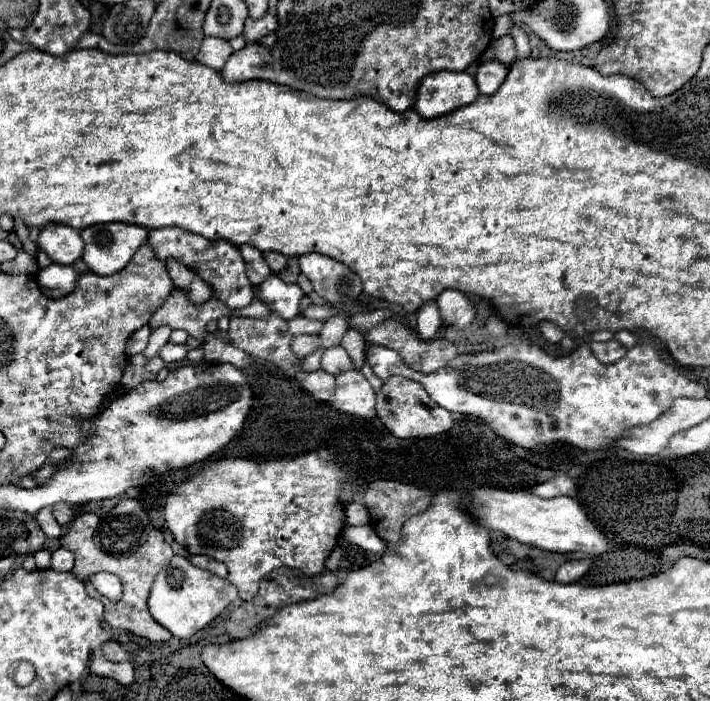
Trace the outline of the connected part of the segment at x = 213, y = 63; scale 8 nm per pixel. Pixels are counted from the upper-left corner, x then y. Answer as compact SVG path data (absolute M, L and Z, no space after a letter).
M205 37L203 43L201 43L201 49L197 53L197 61L219 71L225 65L225 61L229 59L231 53L233 53L233 49L231 49L227 39Z

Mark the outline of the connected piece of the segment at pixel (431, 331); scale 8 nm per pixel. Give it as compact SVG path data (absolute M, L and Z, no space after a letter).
M433 301L425 305L425 311L417 311L417 331L423 339L435 339L441 327L441 315Z

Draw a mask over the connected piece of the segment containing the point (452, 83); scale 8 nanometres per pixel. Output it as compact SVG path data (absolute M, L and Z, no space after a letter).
M435 71L423 77L413 109L425 119L433 119L473 103L477 95L477 83L469 73Z

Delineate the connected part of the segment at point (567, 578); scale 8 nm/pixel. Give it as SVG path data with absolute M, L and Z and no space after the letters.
M573 559L573 561L567 561L563 563L559 569L557 569L557 575L555 575L555 581L559 583L573 583L577 579L581 579L591 567L591 559Z

